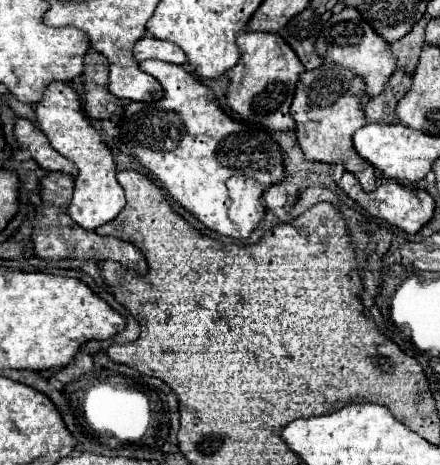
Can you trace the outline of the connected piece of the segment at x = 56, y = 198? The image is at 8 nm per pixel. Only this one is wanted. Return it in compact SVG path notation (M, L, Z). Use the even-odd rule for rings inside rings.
M48 172L42 178L42 198L44 208L36 214L36 228L34 228L34 252L38 258L44 260L62 260L62 258L76 258L76 260L116 260L122 266L134 268L140 274L148 272L144 254L130 242L124 242L114 236L98 236L96 232L88 232L74 224L74 220L68 216L68 204L72 200L74 192L74 178L64 172Z

